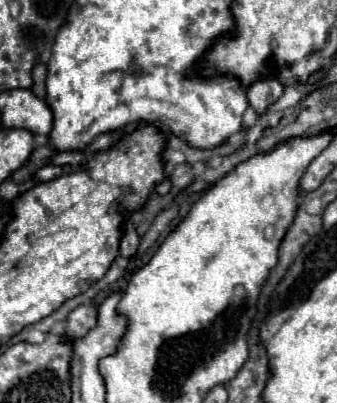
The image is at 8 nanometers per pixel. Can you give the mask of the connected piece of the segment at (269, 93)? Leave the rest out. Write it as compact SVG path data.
M260 80L248 88L248 102L256 114L264 114L282 96L284 88L274 80Z

